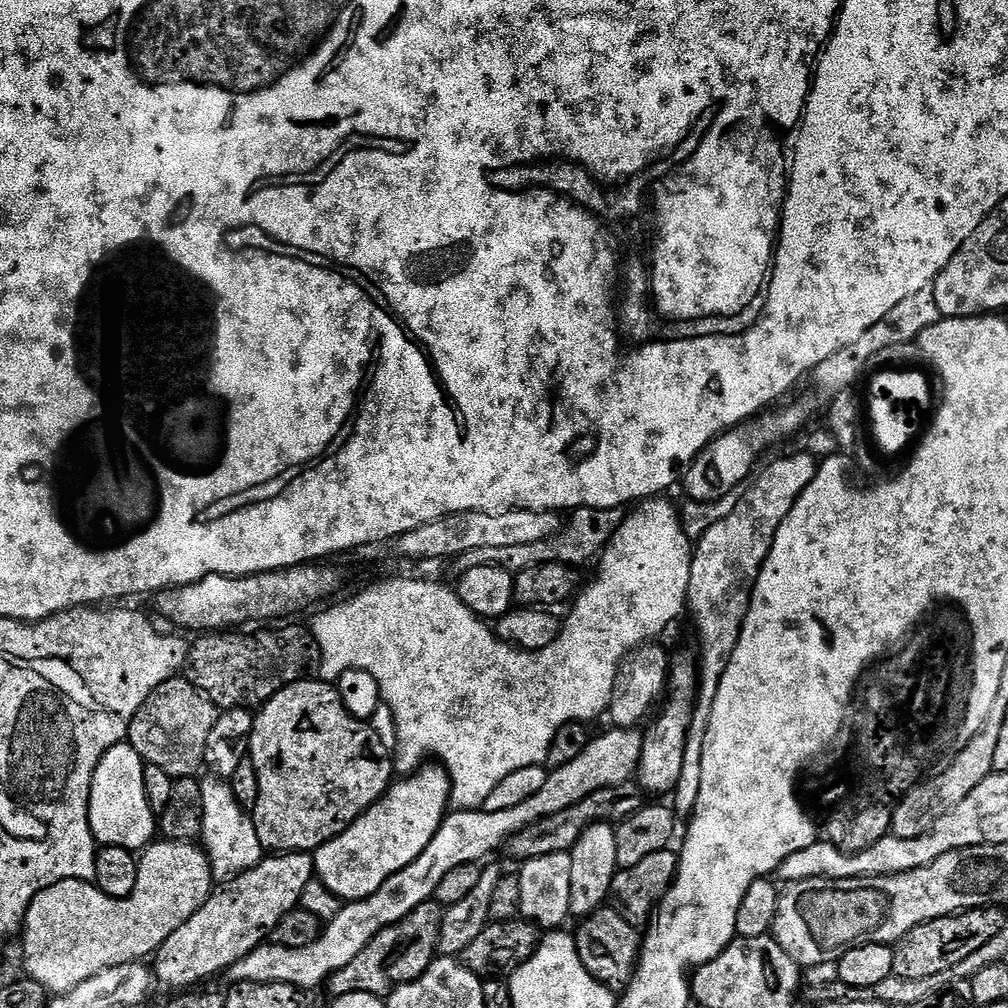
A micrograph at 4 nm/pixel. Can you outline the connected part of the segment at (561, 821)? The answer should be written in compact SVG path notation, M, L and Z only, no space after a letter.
M635 782L619 784L613 788L603 788L602 790L594 790L594 794L586 794L586 798L582 798L582 802L578 802L574 806L570 806L566 810L558 810L556 814L550 814L546 818L542 818L538 822L534 822L530 826L526 826L521 832L516 832L510 841L512 847L512 856L517 862L525 860L533 860L534 858L542 858L546 854L558 854L559 852L571 852L572 848L578 842L578 838L582 838L582 834L590 826L601 823L605 820L608 822L619 822L630 818L638 810L642 810L646 803L646 794Z

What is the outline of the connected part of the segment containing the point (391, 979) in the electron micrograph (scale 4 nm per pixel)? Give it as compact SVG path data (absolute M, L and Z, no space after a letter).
M435 899L427 900L422 906L406 914L406 918L402 918L397 924L382 929L364 947L362 954L354 958L354 962L342 966L342 970L328 977L326 988L332 991L333 997L369 992L384 998L395 988L414 982L432 965L433 960L437 959L444 914L445 909L437 904Z

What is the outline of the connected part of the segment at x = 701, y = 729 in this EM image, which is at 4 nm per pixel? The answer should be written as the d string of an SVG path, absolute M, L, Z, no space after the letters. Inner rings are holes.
M800 450L793 456L784 456L781 460L774 461L760 477L757 475L739 493L741 496L738 496L734 510L730 510L726 518L709 523L700 544L698 540L695 545L686 612L689 617L692 615L692 620L696 623L696 644L700 647L698 699L686 738L686 762L682 762L682 778L674 793L674 808L681 817L691 817L696 809L698 790L702 786L702 742L704 732L708 729L712 699L728 660L734 654L734 646L738 646L740 627L744 624L748 604L752 601L752 587L756 584L760 567L770 554L778 526L782 526L794 502L798 502L802 490L810 486L817 467L817 457L810 455L807 450Z

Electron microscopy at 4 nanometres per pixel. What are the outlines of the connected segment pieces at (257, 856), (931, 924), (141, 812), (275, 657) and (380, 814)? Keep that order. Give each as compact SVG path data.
M208 774L200 780L203 796L203 818L201 820L201 841L209 853L213 877L226 880L240 875L255 865L261 863L266 849L258 838L257 827L254 826L251 815L241 804L231 783L223 777Z
M989 906L987 908L969 908L963 912L957 912L955 916L943 916L937 920L927 920L924 924L914 926L902 939L896 941L894 945L894 973L906 979L929 978L931 975L951 973L951 970L964 958L969 958L970 954L978 951L990 938L1002 930L1006 923L1004 917L1005 909L1000 906Z
M125 742L115 744L98 762L98 770L94 770L94 782L90 790L88 817L90 830L101 845L122 846L133 850L143 850L153 843L158 832L158 816L152 811L146 798L144 785L144 760Z
M292 624L289 628L268 626L265 632L256 630L213 630L207 634L200 634L191 641L186 661L186 679L200 692L206 693L221 710L242 708L245 706L262 706L274 694L278 694L286 686L303 680L308 672L320 663L320 647L307 627L299 628Z
M432 762L419 770L405 775L388 785L384 795L378 802L374 802L358 817L349 828L342 834L338 834L330 842L326 842L321 848L314 852L314 872L321 880L329 884L336 892L341 892L348 902L364 900L374 890L378 890L398 870L410 866L426 846L438 834L438 830L444 822L445 816L450 812L450 801L452 799L452 779L448 777L447 768L439 763Z

